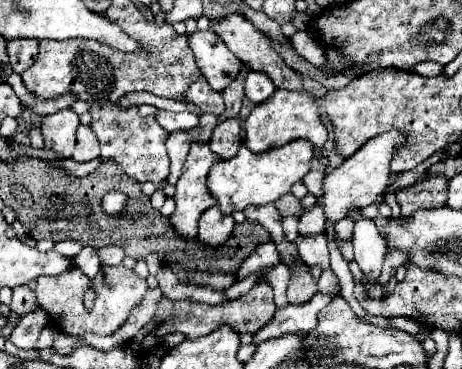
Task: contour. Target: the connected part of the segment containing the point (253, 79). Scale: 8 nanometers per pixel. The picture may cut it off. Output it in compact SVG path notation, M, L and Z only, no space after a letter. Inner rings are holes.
M251 70L251 72L247 74L247 80L245 80L245 96L247 96L251 102L259 104L259 102L267 100L273 92L275 92L275 84L273 84L273 80L269 80L263 72L253 72L253 70Z

